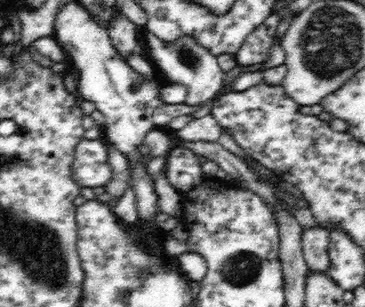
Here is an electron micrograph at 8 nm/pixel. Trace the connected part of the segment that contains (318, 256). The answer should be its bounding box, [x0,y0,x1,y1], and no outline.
[301,225,329,275]

